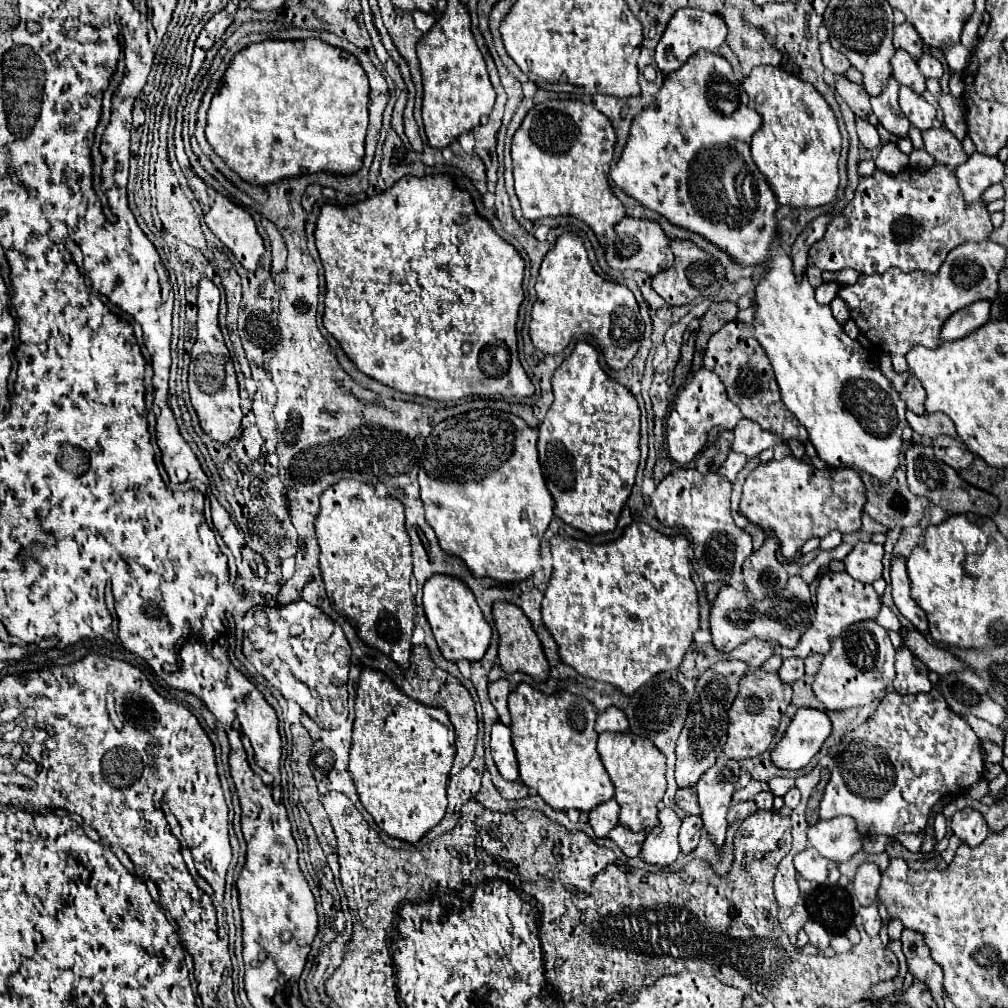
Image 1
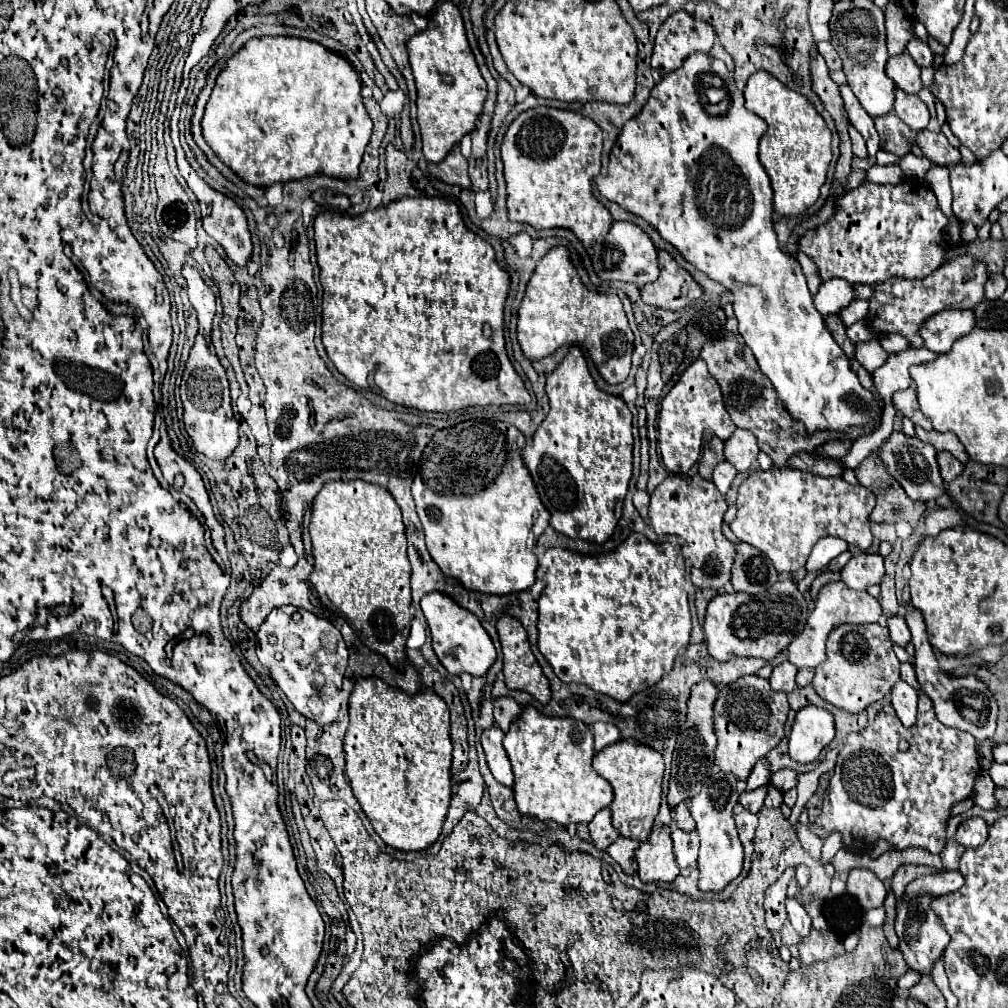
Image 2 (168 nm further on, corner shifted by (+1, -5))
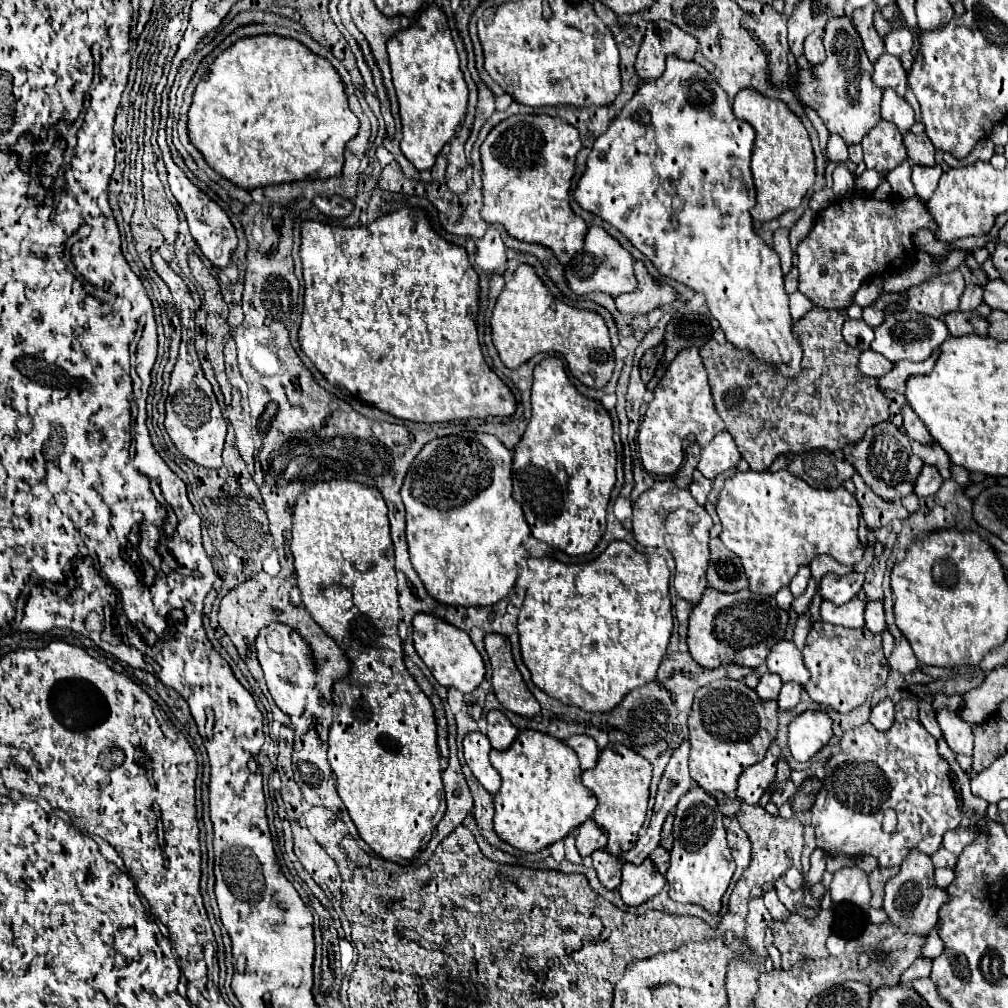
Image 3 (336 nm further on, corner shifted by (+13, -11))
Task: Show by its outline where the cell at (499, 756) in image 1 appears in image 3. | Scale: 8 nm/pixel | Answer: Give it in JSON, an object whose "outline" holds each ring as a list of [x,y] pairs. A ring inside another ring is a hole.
{"outline":[[[481,732],[467,734],[463,738],[463,752],[465,752],[467,766],[477,776],[477,780],[483,784],[483,788],[489,794],[495,794],[499,790],[499,774],[491,768],[491,762],[489,762],[491,744],[487,736]]]}

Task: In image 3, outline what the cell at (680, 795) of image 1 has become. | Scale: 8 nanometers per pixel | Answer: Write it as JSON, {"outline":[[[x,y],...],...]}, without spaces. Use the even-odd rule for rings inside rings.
{"outline":[[[667,816],[665,818],[665,824],[663,824],[663,830],[661,830],[661,844],[665,850],[671,848],[673,844],[673,834],[671,834],[671,828],[673,828],[673,816]]]}

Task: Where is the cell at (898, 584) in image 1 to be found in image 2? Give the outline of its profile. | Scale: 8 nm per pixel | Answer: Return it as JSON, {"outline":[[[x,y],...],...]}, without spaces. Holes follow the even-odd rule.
{"outline":[[[905,602],[905,622],[911,630],[913,636],[913,646],[915,646],[915,674],[917,680],[921,684],[921,692],[925,692],[933,704],[935,704],[935,712],[941,724],[949,726],[949,728],[959,728],[963,732],[969,732],[975,736],[977,742],[983,742],[987,738],[991,738],[995,734],[995,720],[997,720],[997,700],[993,696],[993,692],[989,690],[989,686],[985,682],[981,682],[977,676],[951,676],[947,672],[943,672],[937,664],[935,652],[929,644],[927,638],[927,628],[923,622],[923,614],[921,610],[917,610],[911,602]]]}

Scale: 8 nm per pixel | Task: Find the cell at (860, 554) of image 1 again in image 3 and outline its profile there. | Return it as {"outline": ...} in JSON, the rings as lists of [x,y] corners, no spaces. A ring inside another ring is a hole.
{"outline":[[[851,572],[845,576],[839,574],[825,574],[819,582],[819,592],[823,600],[833,602],[835,606],[841,606],[845,602],[849,602],[851,598],[855,598],[855,594],[861,590],[863,586],[863,574],[859,572]]]}

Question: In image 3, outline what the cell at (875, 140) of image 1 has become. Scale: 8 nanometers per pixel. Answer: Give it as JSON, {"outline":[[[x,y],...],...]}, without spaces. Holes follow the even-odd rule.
{"outline":[[[829,136],[827,158],[831,162],[845,162],[847,160],[847,144],[843,144],[843,140],[839,140],[839,136]]]}

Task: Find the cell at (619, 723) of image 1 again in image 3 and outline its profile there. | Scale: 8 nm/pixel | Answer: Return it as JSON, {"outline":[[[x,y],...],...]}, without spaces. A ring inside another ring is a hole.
{"outline":[[[571,736],[567,740],[567,746],[577,754],[579,762],[581,762],[581,770],[595,768],[597,756],[599,756],[599,748],[597,748],[595,740],[591,740],[589,736]]]}

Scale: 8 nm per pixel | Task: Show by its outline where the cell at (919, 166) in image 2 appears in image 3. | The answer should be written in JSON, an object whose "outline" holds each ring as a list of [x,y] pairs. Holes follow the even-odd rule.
{"outline":[[[865,170],[861,176],[857,176],[855,180],[855,188],[857,192],[873,192],[877,188],[877,184],[883,180],[883,176],[879,176],[877,172],[871,172],[871,170]]]}

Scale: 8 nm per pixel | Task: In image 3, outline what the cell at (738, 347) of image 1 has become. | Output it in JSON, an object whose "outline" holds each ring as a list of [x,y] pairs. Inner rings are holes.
{"outline":[[[813,308],[795,322],[795,334],[799,338],[803,350],[801,374],[797,378],[785,378],[777,368],[755,360],[747,350],[735,348],[731,342],[717,344],[709,340],[701,352],[703,362],[709,372],[709,384],[715,400],[715,408],[725,422],[727,432],[733,436],[739,454],[749,462],[751,470],[763,472],[775,460],[775,456],[785,452],[807,452],[811,448],[827,448],[829,452],[837,448],[845,448],[849,442],[859,440],[863,432],[879,422],[889,420],[889,400],[879,388],[877,378],[865,376],[859,372],[859,350],[851,348],[843,336],[843,316],[841,312],[831,312],[827,308]]]}

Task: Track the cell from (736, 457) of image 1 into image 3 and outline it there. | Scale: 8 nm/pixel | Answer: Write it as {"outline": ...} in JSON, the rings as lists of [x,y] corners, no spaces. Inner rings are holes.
{"outline":[[[695,470],[695,472],[693,472],[693,482],[689,484],[689,492],[693,494],[693,498],[695,498],[695,502],[697,502],[699,506],[703,506],[703,504],[705,504],[705,500],[707,500],[707,494],[709,494],[711,486],[713,486],[713,482],[711,482],[711,480],[707,480],[699,470]]]}

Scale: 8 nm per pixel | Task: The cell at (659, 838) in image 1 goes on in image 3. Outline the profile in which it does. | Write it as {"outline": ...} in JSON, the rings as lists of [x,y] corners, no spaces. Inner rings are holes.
{"outline":[[[645,860],[641,866],[623,864],[623,878],[619,886],[619,894],[627,906],[639,906],[661,892],[665,880],[655,868],[651,868],[651,860]]]}

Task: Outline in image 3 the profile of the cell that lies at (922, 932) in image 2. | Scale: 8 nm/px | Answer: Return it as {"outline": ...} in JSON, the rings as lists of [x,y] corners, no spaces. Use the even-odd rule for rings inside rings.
{"outline":[[[913,848],[903,858],[903,862],[899,866],[899,874],[887,880],[883,910],[887,912],[889,920],[893,920],[893,924],[897,924],[901,930],[913,932],[913,934],[923,934],[923,936],[927,936],[933,930],[933,926],[939,918],[941,906],[949,900],[947,890],[939,890],[939,894],[937,894],[937,886],[933,882],[933,872],[935,872],[935,866],[933,866],[931,858],[923,852],[919,852],[917,848]]]}

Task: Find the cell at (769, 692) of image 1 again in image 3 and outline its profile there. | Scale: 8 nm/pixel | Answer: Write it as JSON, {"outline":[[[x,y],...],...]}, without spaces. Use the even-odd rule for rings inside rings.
{"outline":[[[715,680],[695,692],[689,712],[691,778],[705,790],[721,790],[725,796],[737,790],[737,778],[745,768],[763,760],[777,734],[775,700],[759,700],[759,694],[745,682]]]}

